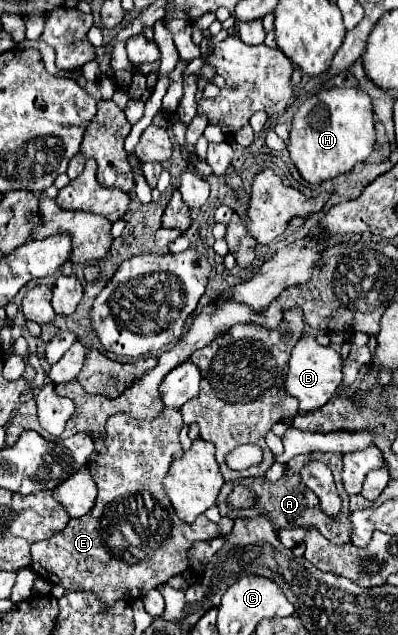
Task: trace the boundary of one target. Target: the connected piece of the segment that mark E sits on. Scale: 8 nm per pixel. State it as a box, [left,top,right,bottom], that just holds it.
[32,409,220,607]

